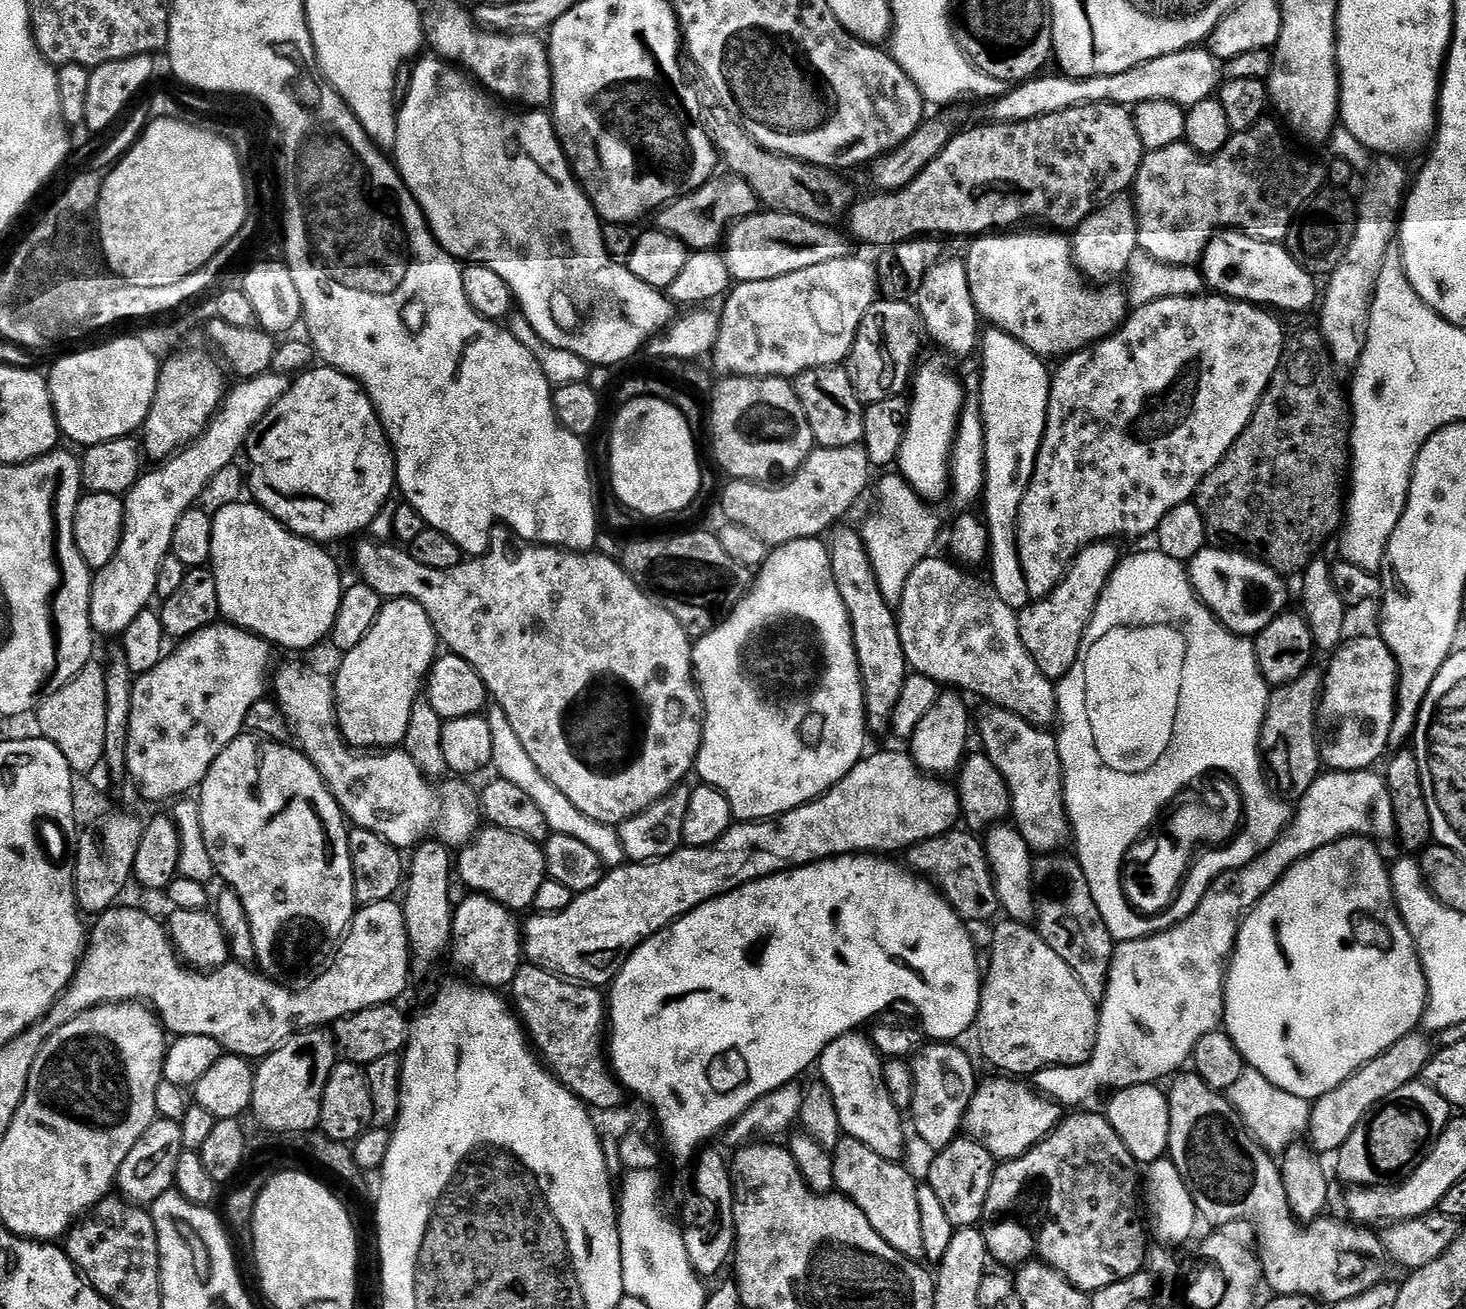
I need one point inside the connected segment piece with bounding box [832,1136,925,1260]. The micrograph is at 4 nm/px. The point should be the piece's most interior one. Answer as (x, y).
(884, 1190)

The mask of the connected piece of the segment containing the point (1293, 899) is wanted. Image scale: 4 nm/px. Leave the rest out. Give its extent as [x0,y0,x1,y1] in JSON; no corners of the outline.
[1222,834,1428,1102]

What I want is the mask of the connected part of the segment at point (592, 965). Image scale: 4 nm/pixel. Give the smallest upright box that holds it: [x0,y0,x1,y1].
[522,751,962,986]

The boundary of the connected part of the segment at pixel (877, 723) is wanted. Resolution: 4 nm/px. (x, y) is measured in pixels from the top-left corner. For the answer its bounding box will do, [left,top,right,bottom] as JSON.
[827,527,910,733]

